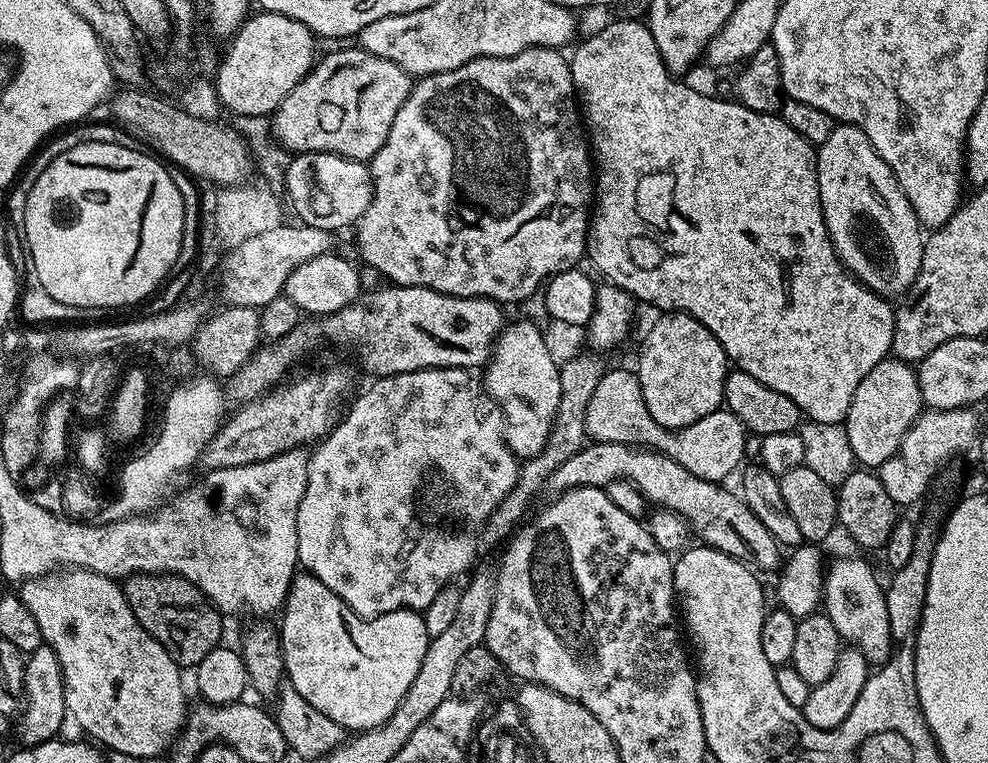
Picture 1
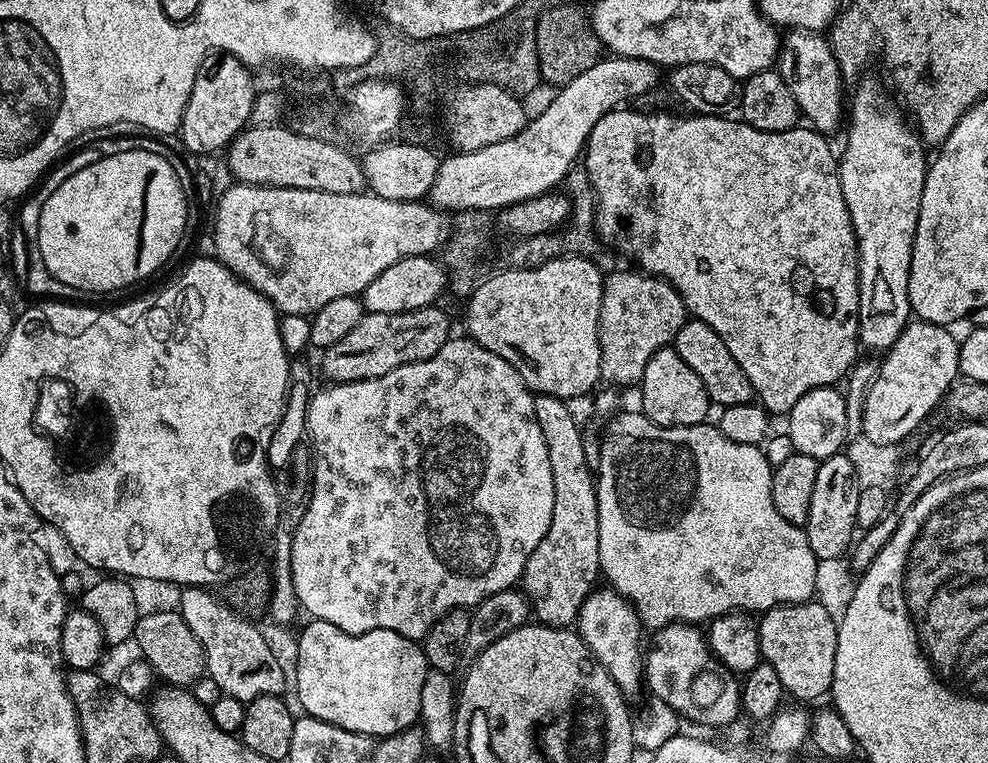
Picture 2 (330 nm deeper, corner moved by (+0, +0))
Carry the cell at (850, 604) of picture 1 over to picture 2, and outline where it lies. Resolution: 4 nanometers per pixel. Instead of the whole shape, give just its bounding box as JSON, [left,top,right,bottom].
[595,411,817,629]

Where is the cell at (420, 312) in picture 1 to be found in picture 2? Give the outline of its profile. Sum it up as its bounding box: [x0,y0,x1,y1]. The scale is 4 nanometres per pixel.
[464,256,604,402]

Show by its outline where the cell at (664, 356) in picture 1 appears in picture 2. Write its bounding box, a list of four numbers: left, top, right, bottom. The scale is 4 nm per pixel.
[638,346,710,428]

